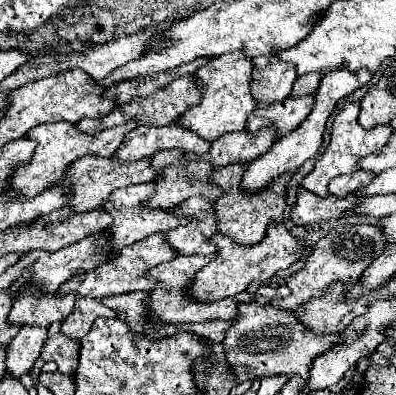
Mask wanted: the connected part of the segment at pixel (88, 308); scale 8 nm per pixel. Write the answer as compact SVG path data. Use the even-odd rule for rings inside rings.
M77 295L75 309L61 323L61 333L67 335L69 339L81 339L81 337L85 337L89 333L93 321L97 317L115 317L115 315L117 315L117 311L105 307L101 301Z

